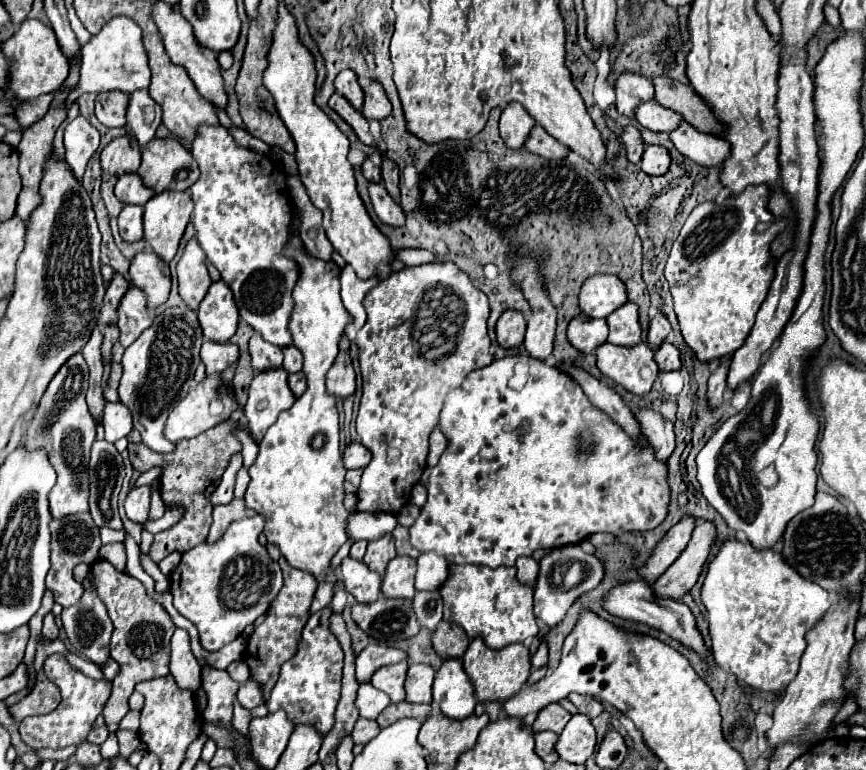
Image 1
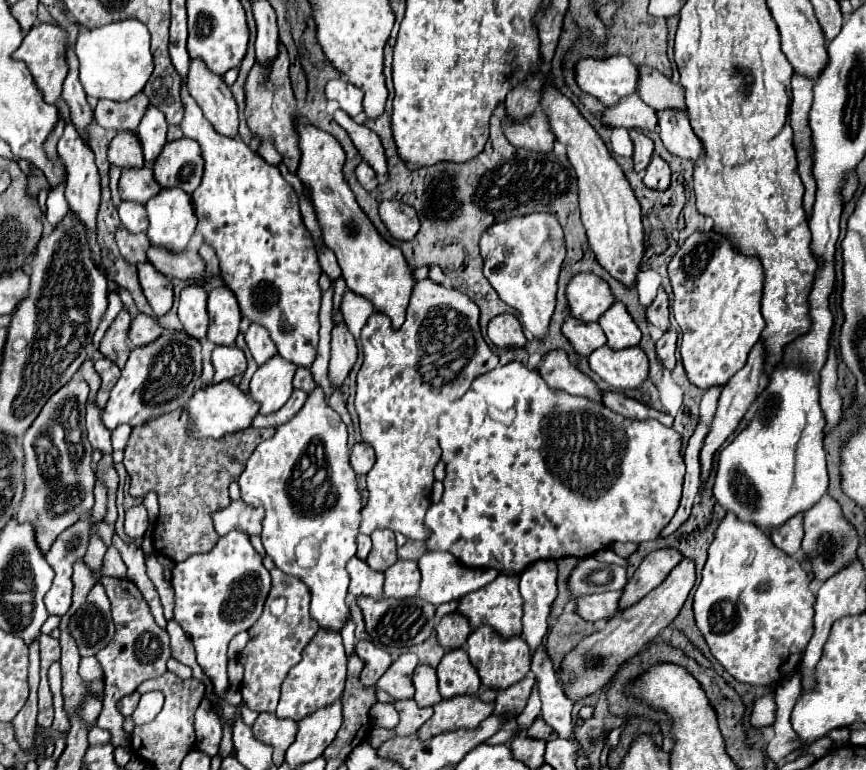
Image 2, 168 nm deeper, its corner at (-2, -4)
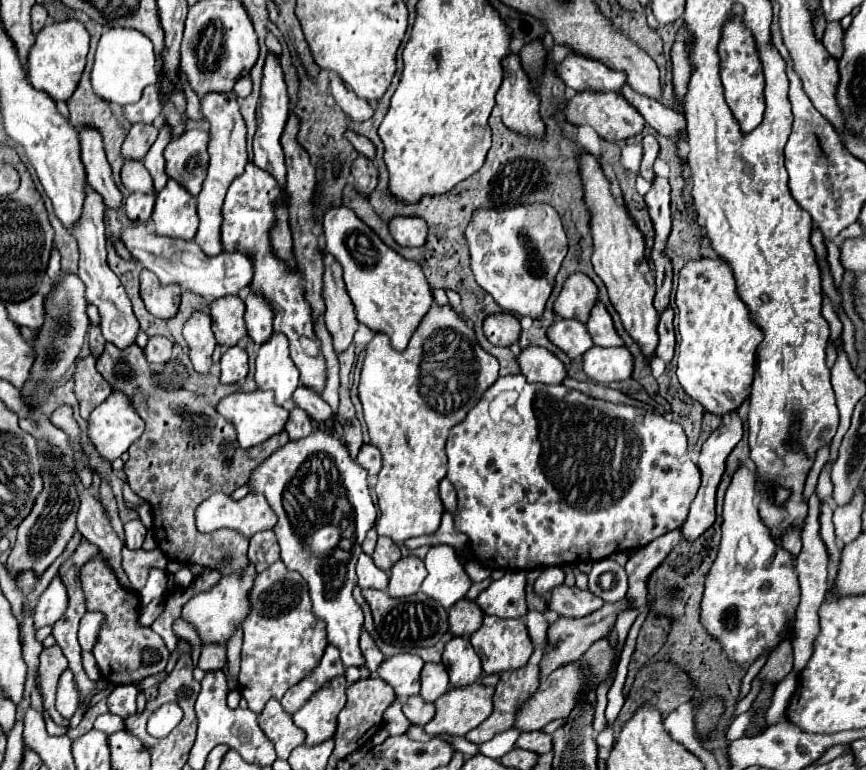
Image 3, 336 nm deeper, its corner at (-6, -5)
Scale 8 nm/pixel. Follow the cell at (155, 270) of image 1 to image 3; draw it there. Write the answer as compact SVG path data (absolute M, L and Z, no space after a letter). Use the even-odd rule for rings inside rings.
M143 269L141 271L141 299L145 301L145 307L149 313L161 319L175 317L181 301L181 289L179 285L161 285L159 279Z

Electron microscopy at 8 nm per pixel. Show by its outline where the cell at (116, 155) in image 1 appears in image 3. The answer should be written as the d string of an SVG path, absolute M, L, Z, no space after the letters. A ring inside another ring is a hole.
M141 123L131 125L131 129L121 145L121 155L125 159L141 161L147 155L149 139L155 139L155 137L157 137L157 129L153 125L141 125Z

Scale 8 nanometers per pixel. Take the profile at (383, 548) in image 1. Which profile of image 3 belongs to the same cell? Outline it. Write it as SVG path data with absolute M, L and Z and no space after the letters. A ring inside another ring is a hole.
M379 537L377 539L377 547L373 553L373 561L379 569L389 571L397 561L401 559L401 551L399 547L389 539L389 537Z

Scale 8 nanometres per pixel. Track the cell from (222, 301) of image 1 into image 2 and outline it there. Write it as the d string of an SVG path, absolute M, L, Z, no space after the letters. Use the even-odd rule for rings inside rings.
M225 284L213 288L209 292L207 310L211 318L207 340L231 346L239 334L239 322L241 322L241 312L235 294Z

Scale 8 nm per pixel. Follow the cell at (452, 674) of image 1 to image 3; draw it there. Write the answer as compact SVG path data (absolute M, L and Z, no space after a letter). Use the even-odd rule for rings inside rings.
M453 637L445 645L443 663L449 673L451 687L473 685L483 673L481 661L469 643L469 637Z

